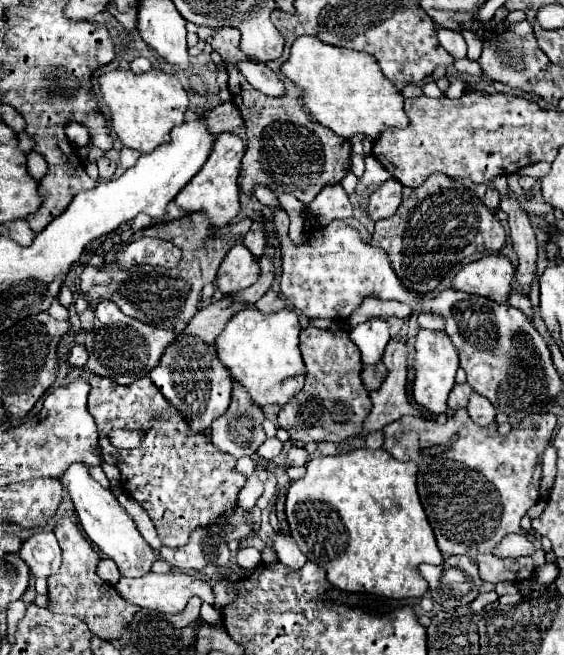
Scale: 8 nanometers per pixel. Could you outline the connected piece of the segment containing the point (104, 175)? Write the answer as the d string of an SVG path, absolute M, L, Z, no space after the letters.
M101 157L101 159L97 161L97 167L99 167L99 177L101 177L103 181L109 181L109 179L115 175L115 169L117 169L117 165L115 165L109 157Z

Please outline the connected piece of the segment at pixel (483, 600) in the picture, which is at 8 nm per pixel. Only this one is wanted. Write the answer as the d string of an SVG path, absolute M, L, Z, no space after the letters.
M489 591L489 593L481 593L471 605L469 605L469 609L471 609L471 613L479 613L487 603L493 603L493 601L497 601L499 599L499 595L495 593L495 591Z

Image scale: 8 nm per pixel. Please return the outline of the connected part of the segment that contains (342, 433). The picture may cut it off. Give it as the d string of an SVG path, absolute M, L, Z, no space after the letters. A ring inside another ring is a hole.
M309 325L301 331L299 347L307 367L305 385L287 405L281 407L279 427L283 427L297 443L341 443L343 439L355 435L361 429L363 419L371 411L371 399L361 381L363 363L359 347L351 343L349 331L319 329L315 325Z

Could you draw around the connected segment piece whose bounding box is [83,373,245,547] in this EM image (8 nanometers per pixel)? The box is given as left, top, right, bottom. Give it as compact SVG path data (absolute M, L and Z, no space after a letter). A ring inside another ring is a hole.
M83 373L83 377L89 379L91 391L89 391L89 413L95 419L97 431L99 431L99 445L103 453L111 453L119 459L121 469L121 487L123 491L133 497L151 517L155 531L163 545L167 547L183 547L189 541L191 531L209 527L219 517L223 517L227 511L231 511L237 505L237 493L245 485L245 477L235 471L235 457L227 457L225 453L219 453L209 437L195 437L187 429L187 421L179 417L179 411L171 407L171 403L155 389L149 377L143 377L135 381L133 385L117 385L115 381L107 377L99 377L93 373ZM115 427L123 429L143 429L145 439L137 449L117 449L111 445L107 433Z

